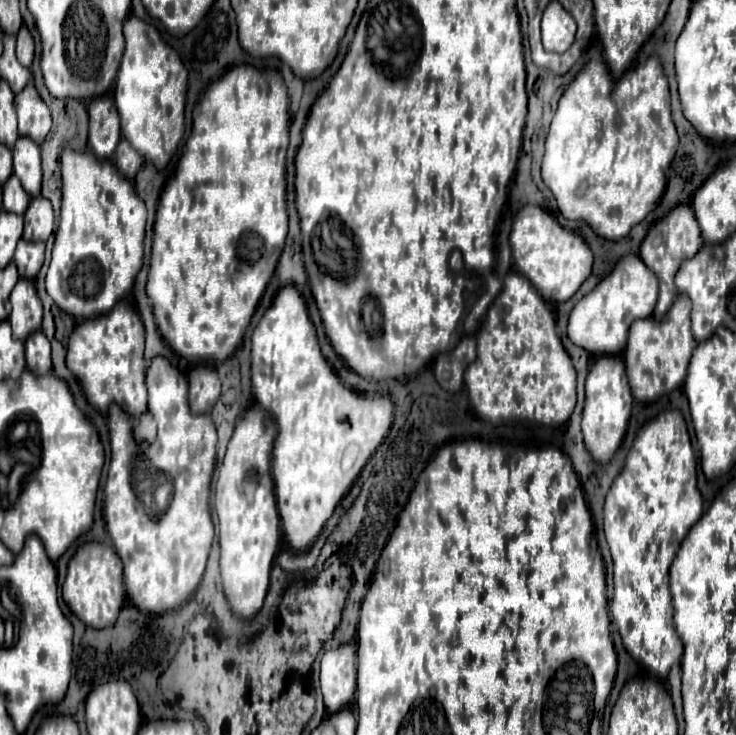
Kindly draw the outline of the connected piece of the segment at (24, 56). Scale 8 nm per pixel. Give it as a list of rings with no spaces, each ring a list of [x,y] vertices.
[[[23,24],[21,30],[17,32],[17,60],[21,62],[21,66],[29,68],[33,62],[33,54],[35,54],[35,42],[33,42],[27,26]]]

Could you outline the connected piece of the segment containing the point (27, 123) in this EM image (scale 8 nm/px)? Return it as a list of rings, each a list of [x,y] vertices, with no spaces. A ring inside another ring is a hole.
[[[29,80],[29,84],[19,94],[15,94],[15,110],[19,134],[29,136],[33,142],[41,144],[51,128],[51,112],[37,94],[33,80]]]

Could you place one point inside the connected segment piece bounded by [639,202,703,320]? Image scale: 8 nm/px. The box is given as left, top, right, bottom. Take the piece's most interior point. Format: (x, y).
(676, 237)

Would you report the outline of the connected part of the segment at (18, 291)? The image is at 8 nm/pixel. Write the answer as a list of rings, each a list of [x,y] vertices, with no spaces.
[[[21,278],[11,292],[11,314],[9,322],[13,326],[13,336],[25,340],[31,332],[41,328],[43,306],[35,290],[35,282]]]

